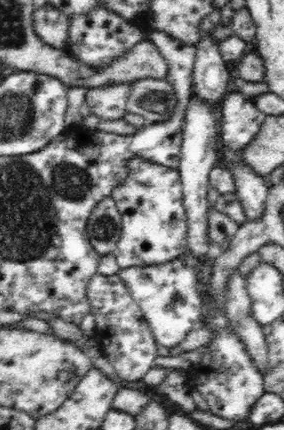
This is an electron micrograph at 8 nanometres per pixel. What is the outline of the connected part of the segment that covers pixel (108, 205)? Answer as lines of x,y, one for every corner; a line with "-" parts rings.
103,198
92,209
87,220
86,233
91,246
102,255
110,255
116,249
121,236
121,214
115,200

